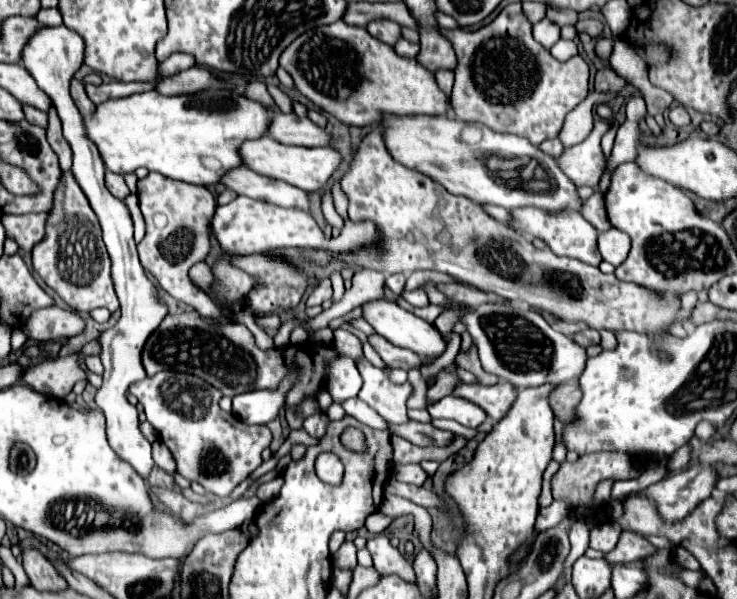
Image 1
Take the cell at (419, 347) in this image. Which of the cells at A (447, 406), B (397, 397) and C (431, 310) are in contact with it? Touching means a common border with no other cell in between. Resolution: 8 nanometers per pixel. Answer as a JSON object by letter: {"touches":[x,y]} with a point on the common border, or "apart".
{"A":"apart","B":"apart","C":{"touches":[414,314]}}

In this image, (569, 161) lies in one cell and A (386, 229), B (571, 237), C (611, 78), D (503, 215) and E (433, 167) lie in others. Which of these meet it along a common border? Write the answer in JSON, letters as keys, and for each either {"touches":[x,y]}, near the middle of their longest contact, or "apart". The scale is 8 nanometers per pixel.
{"A":"apart","B":"apart","C":"apart","D":"apart","E":{"touches":[565,173]}}

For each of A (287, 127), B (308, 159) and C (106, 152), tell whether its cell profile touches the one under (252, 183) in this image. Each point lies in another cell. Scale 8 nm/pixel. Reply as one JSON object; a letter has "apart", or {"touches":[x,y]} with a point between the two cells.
{"A":"apart","B":{"touches":[275,178]},"C":{"touches":[229,171]}}

